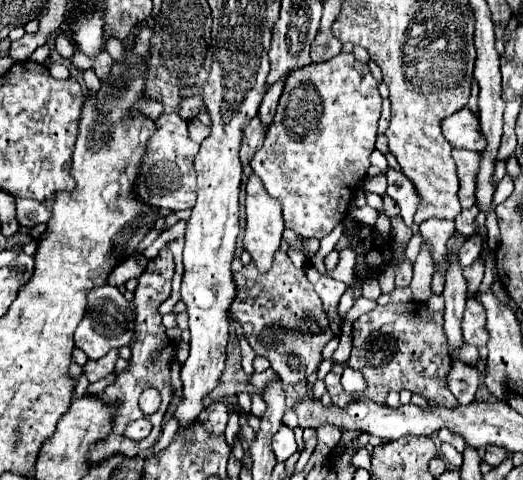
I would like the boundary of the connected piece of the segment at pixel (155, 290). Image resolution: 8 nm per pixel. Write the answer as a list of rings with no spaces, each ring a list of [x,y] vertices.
[[[162,248],[156,258],[152,258],[146,266],[146,272],[138,278],[138,288],[134,292],[134,304],[136,304],[136,334],[132,340],[132,360],[130,368],[120,372],[116,376],[116,382],[108,386],[102,396],[106,400],[122,400],[122,412],[118,412],[118,420],[114,420],[114,432],[102,440],[102,444],[94,444],[94,452],[90,452],[90,464],[96,464],[112,454],[124,454],[128,458],[142,452],[144,446],[138,446],[138,442],[126,438],[124,430],[130,422],[144,418],[142,410],[138,408],[140,395],[146,388],[156,388],[162,394],[162,406],[154,414],[156,418],[166,412],[166,408],[172,402],[172,382],[170,382],[170,360],[176,356],[174,344],[166,336],[166,328],[162,326],[162,316],[158,314],[158,306],[170,296],[170,282],[174,276],[174,258],[168,248]]]

